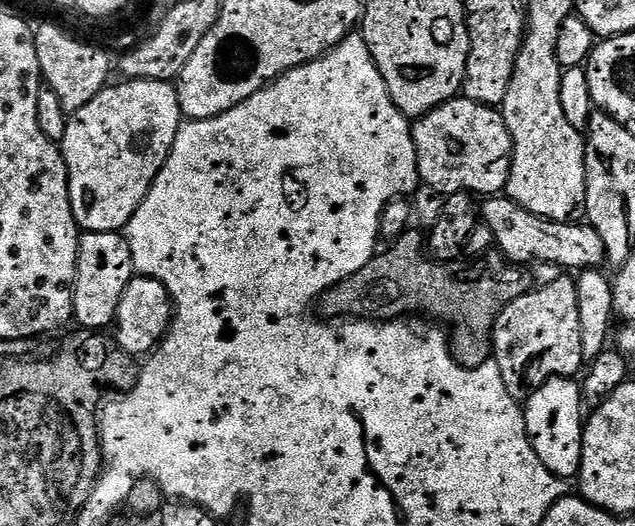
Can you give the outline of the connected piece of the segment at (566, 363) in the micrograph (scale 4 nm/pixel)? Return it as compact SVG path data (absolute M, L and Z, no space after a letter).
M572 278L551 280L549 291L530 289L503 309L492 340L495 362L510 391L532 393L552 378L578 374L581 363L586 362L579 317L577 285Z

